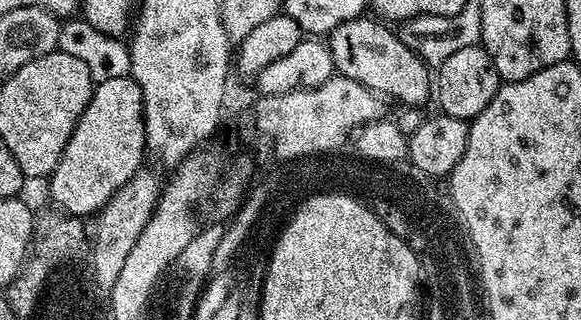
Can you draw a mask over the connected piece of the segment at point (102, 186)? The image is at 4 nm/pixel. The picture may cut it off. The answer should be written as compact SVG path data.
M129 76L104 80L94 87L94 94L88 100L88 108L80 116L56 168L49 174L50 198L55 202L59 211L75 216L97 215L99 210L104 209L108 200L132 176L140 169L143 169L142 157L147 157L146 129L144 128L144 96L140 92L140 84Z

